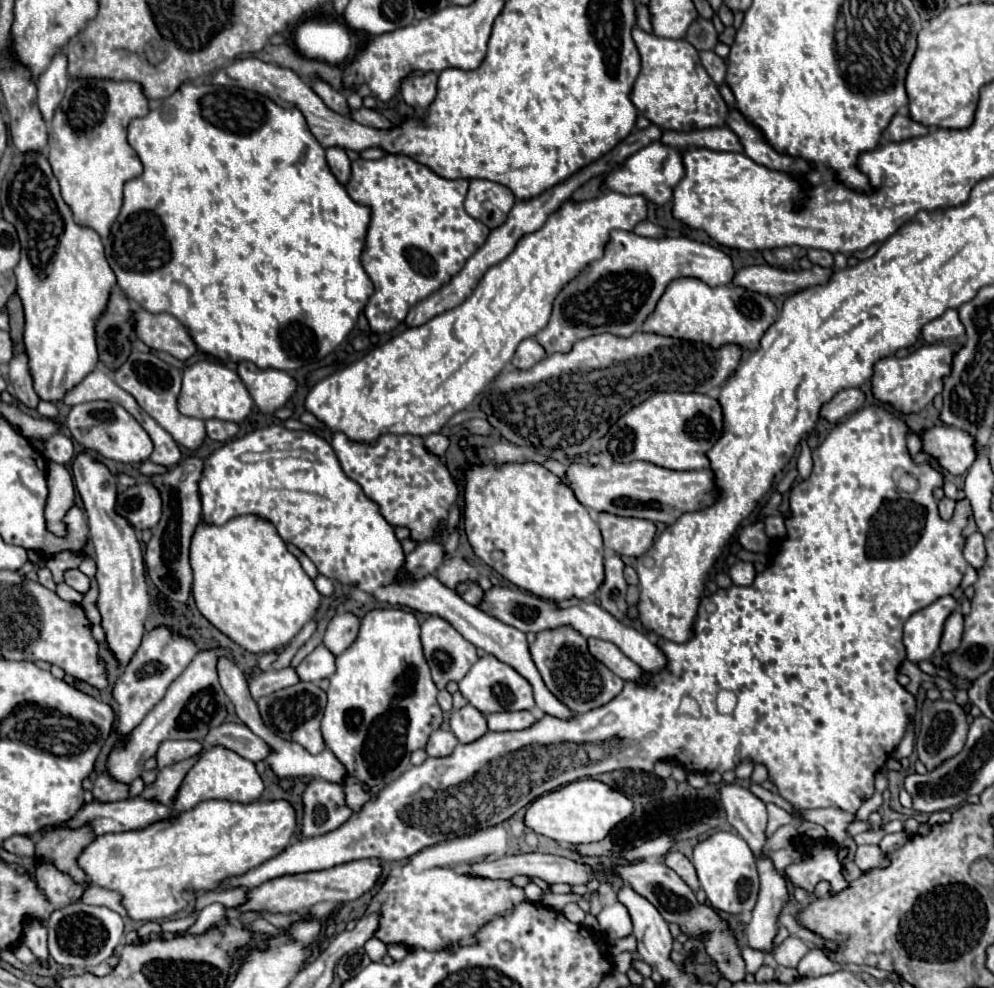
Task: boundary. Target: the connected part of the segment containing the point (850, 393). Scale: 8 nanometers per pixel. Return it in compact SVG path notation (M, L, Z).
M843 389L839 391L829 403L821 407L821 417L827 419L829 423L839 423L845 419L849 413L857 411L865 401L865 393L861 389Z

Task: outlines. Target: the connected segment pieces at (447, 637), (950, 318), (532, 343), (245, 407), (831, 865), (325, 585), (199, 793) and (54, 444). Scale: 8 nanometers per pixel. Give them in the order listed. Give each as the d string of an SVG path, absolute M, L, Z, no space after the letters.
M441 617L425 619L425 623L421 625L421 643L423 643L423 655L427 659L437 689L445 689L449 681L461 681L465 673L471 669L471 665L477 661L475 645L471 645L453 625L449 625Z
M947 309L943 317L937 317L935 321L929 321L923 327L923 339L927 343L939 343L945 339L963 339L963 335L965 335L965 329L955 309Z
M529 337L529 339L523 339L515 351L515 357L513 357L513 367L517 369L529 369L533 367L537 361L541 361L545 357L545 349L535 341L535 337Z
M197 361L183 371L183 387L181 387L177 405L179 405L179 411L189 417L197 417L203 421L215 417L221 421L239 423L251 413L253 399L235 371L211 361Z
M807 843L803 849L807 853L803 861L785 869L785 875L789 881L793 881L793 885L805 887L809 893L813 893L819 881L829 881L833 893L847 887L835 847L827 847L825 843Z
M317 575L317 577L313 579L313 583L315 583L317 591L321 593L321 597L331 597L333 591L335 591L335 587L333 587L333 579L329 579L329 577Z
M209 747L201 759L191 767L191 771L185 775L175 801L173 809L175 811L189 811L201 801L207 799L225 799L225 801L235 801L235 803L253 803L261 797L263 793L263 781L255 769L255 765L249 759L243 759L241 755L225 749L225 747Z
M55 433L47 439L45 443L45 453L43 453L49 461L53 463L61 463L67 465L73 457L75 457L75 449L73 449L73 441L61 433Z

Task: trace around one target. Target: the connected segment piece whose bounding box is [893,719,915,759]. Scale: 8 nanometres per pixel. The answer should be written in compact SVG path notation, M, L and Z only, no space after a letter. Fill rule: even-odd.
M910 719L909 733L907 733L907 735L905 735L905 739L899 743L899 747L893 751L893 757L895 757L895 759L903 759L903 757L909 757L909 755L911 755L914 750L914 740L914 724L913 720Z

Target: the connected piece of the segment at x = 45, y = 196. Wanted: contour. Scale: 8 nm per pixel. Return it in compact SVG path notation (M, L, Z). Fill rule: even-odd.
M27 153L15 155L9 171L1 185L1 203L3 203L3 219L15 225L21 241L21 261L15 267L17 277L17 295L23 301L25 309L25 353L31 361L31 377L35 381L35 393L43 401L61 403L63 393L73 389L91 373L99 363L99 353L95 349L95 321L99 313L107 309L107 297L111 289L117 285L115 273L111 271L101 237L87 227L81 227L73 221L71 209L61 199L59 183L49 167L45 153Z

